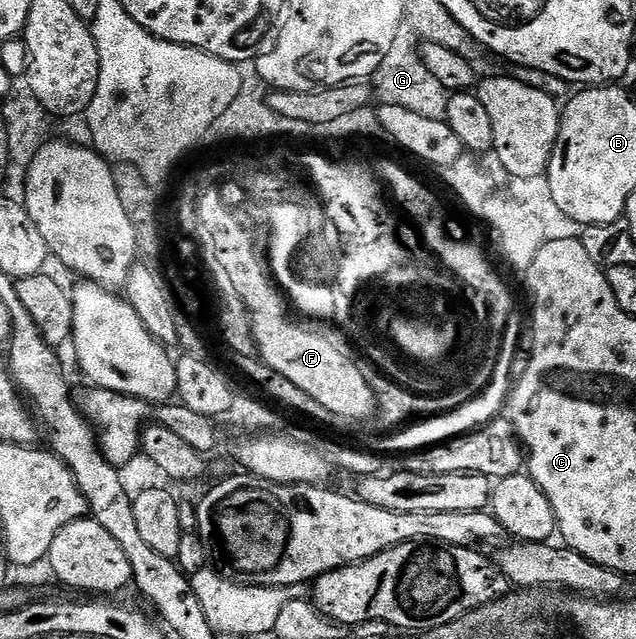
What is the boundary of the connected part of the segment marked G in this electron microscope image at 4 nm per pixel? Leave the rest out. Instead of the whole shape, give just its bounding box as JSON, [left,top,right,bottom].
[371,31,450,119]

